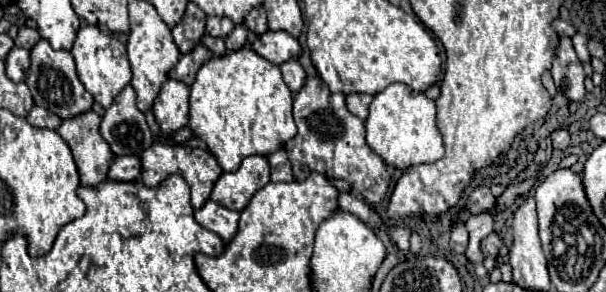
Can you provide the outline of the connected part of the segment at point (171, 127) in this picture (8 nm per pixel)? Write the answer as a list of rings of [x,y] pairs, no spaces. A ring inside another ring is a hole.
[[[166,80],[154,102],[154,116],[166,136],[174,136],[188,124],[190,88],[178,80]]]

